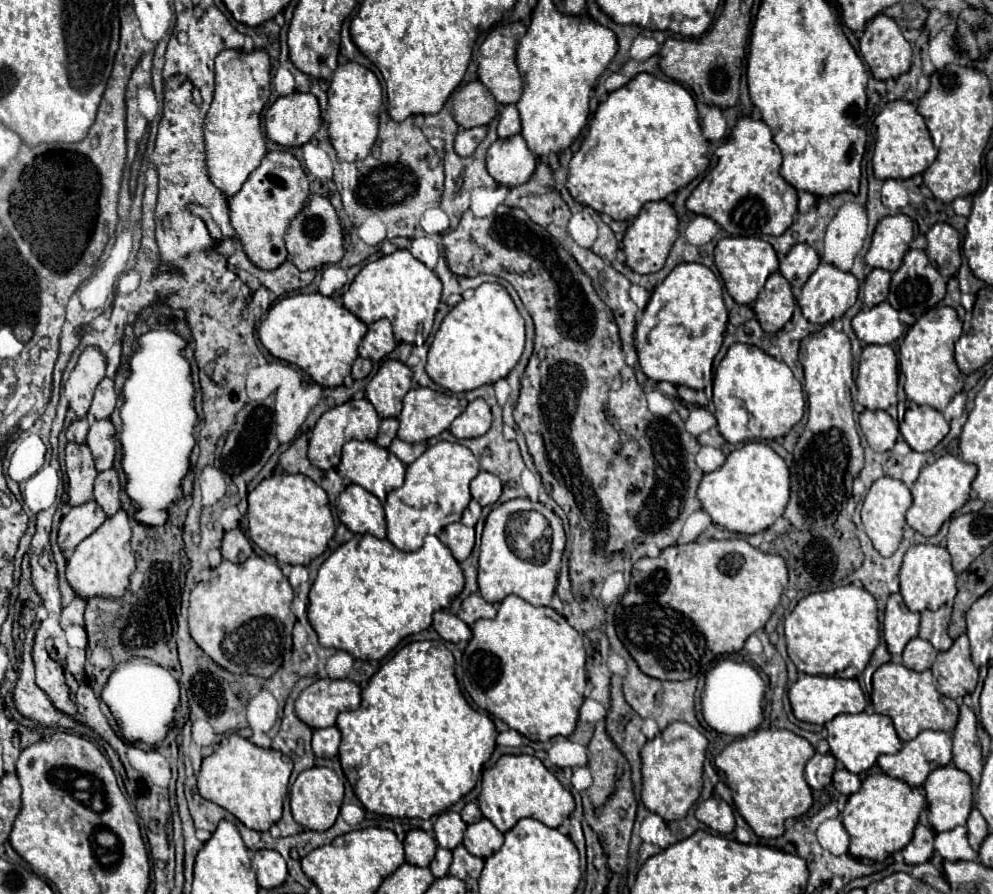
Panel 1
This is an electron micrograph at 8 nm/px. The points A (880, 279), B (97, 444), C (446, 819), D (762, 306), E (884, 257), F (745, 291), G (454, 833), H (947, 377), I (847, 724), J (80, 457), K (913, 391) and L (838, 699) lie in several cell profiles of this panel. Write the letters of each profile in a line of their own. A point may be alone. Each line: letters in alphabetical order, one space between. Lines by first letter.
A
B
C G
D
E
F
H K
I
J
L

